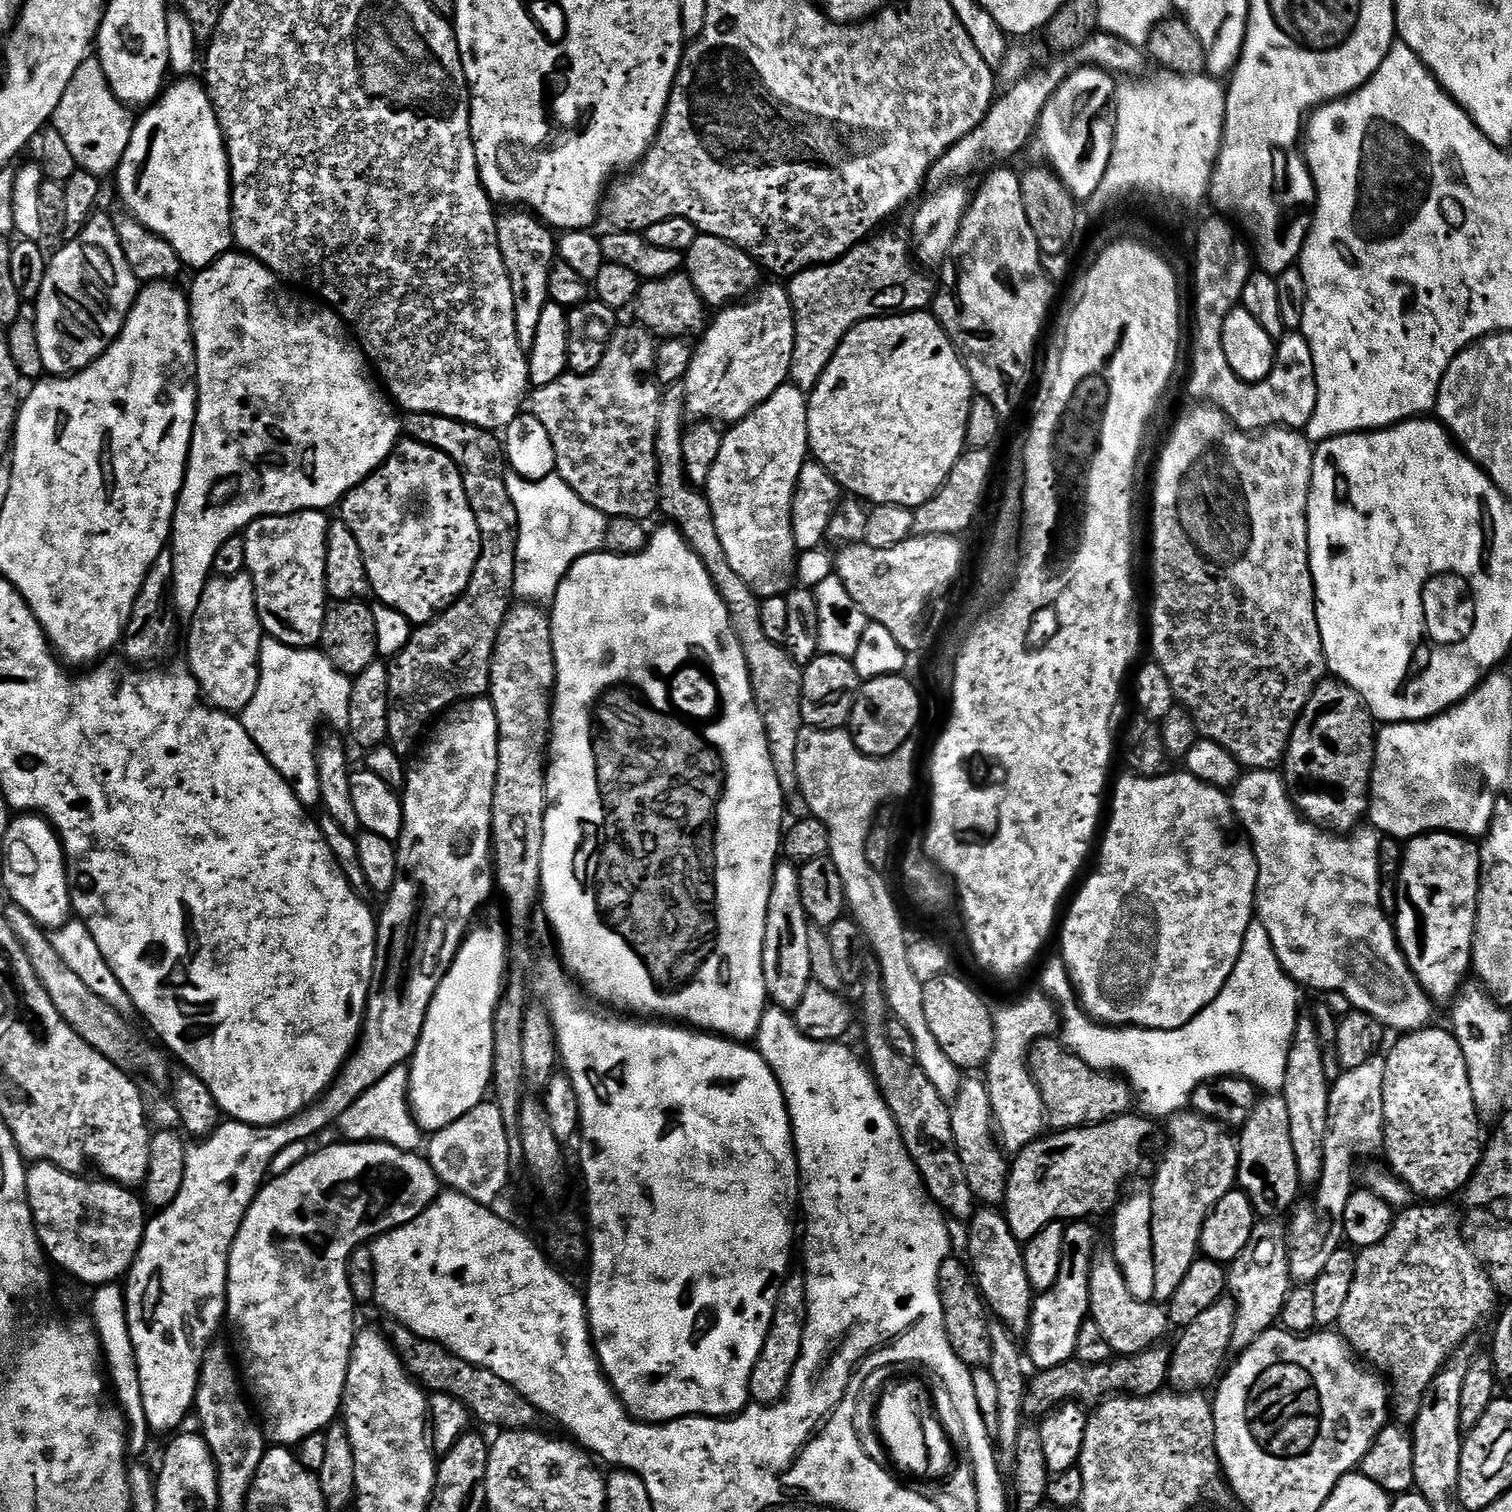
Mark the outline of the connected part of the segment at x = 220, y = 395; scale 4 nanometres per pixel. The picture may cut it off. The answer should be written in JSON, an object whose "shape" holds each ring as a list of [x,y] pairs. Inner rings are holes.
{"shape":[[[231,251],[225,256],[217,255],[215,257],[217,260],[213,259],[206,267],[195,273],[196,281],[192,284],[192,294],[190,292],[187,297],[188,315],[192,320],[193,342],[196,343],[199,428],[196,429],[195,448],[190,449],[189,452],[189,462],[185,467],[185,476],[180,485],[180,496],[176,500],[176,513],[172,519],[170,551],[172,578],[176,582],[196,580],[199,576],[211,577],[216,555],[221,546],[237,534],[243,533],[249,524],[253,524],[262,516],[291,516],[293,512],[328,510],[331,504],[339,505],[369,472],[380,467],[389,451],[387,448],[395,442],[396,432],[398,434],[397,417],[392,417],[393,405],[379,387],[376,389],[372,385],[373,377],[370,375],[366,357],[354,343],[349,329],[339,315],[315,299],[314,301],[303,300],[302,297],[295,296],[292,292],[279,292],[276,289],[278,277],[275,272],[270,271],[258,260],[251,259],[239,251]],[[304,364],[312,364],[312,376],[328,376],[328,384],[324,384],[324,380],[316,380],[316,384],[312,384],[316,392],[324,392],[324,388],[328,388],[328,400],[300,400],[300,376],[304,376],[304,372],[296,372],[296,368],[304,368]],[[308,404],[316,404],[316,408],[308,412]],[[320,404],[328,404],[328,412],[320,412]]]}

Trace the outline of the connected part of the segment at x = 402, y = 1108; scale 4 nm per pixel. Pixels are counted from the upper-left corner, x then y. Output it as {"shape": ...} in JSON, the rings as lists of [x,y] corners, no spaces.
{"shape":[[[397,1064],[343,1114],[338,1124],[341,1137],[351,1143],[377,1142],[394,1145],[402,1152],[419,1151],[422,1144],[416,1141],[416,1135],[422,1129],[415,1118],[416,1100],[416,1065]]]}

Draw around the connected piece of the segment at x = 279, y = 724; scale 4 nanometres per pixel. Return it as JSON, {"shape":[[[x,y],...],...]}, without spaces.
{"shape":[[[264,638],[258,653],[260,677],[257,678],[257,688],[254,690],[253,697],[242,711],[244,729],[250,734],[252,741],[260,747],[260,753],[274,767],[284,770],[294,767],[295,764],[304,764],[301,768],[290,772],[291,779],[311,781],[315,775],[315,767],[312,765],[314,760],[312,716],[329,716],[332,720],[347,721],[348,702],[352,697],[352,680],[340,672],[323,651],[320,653],[320,650],[291,648],[277,640]]]}

